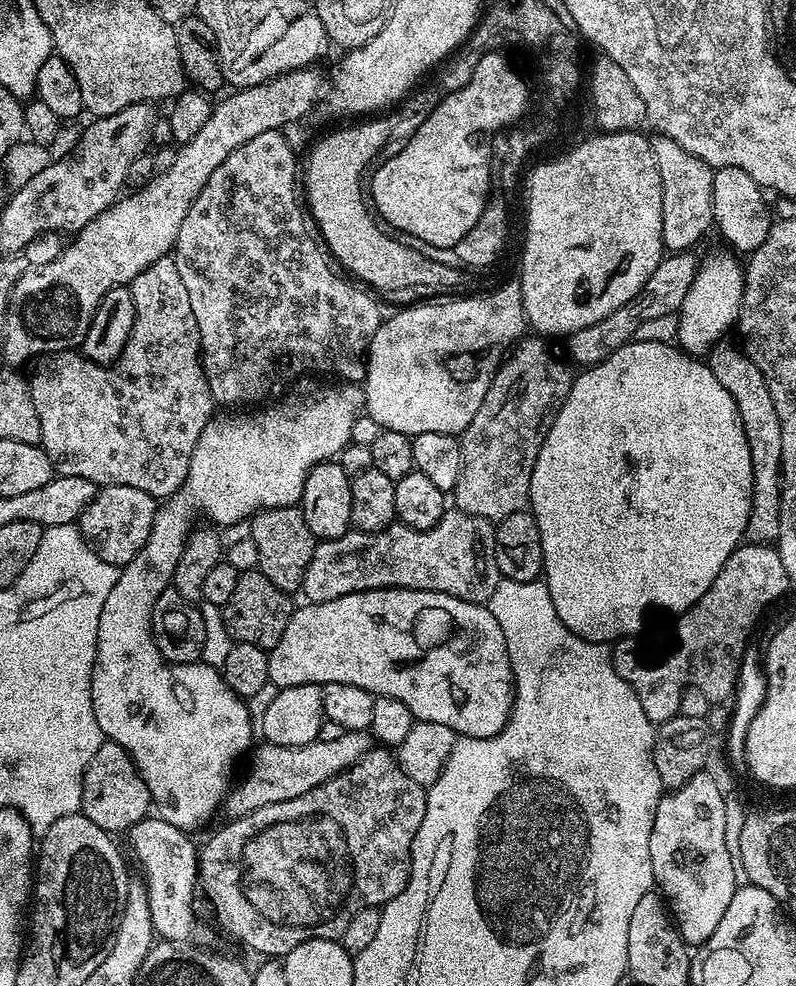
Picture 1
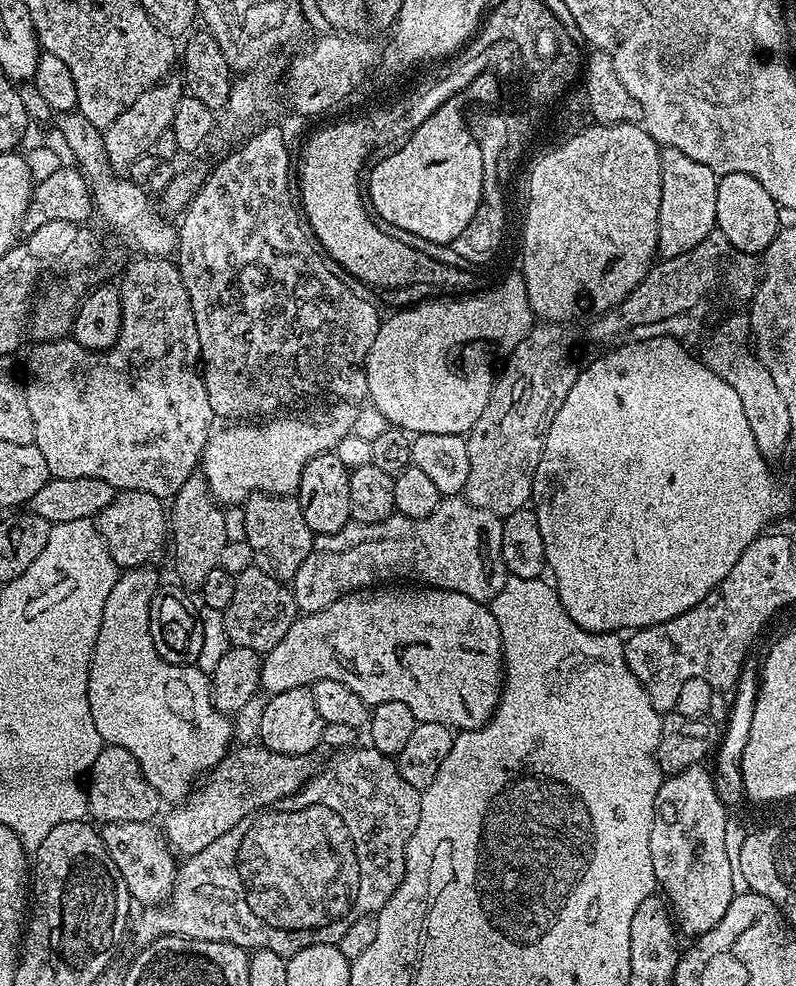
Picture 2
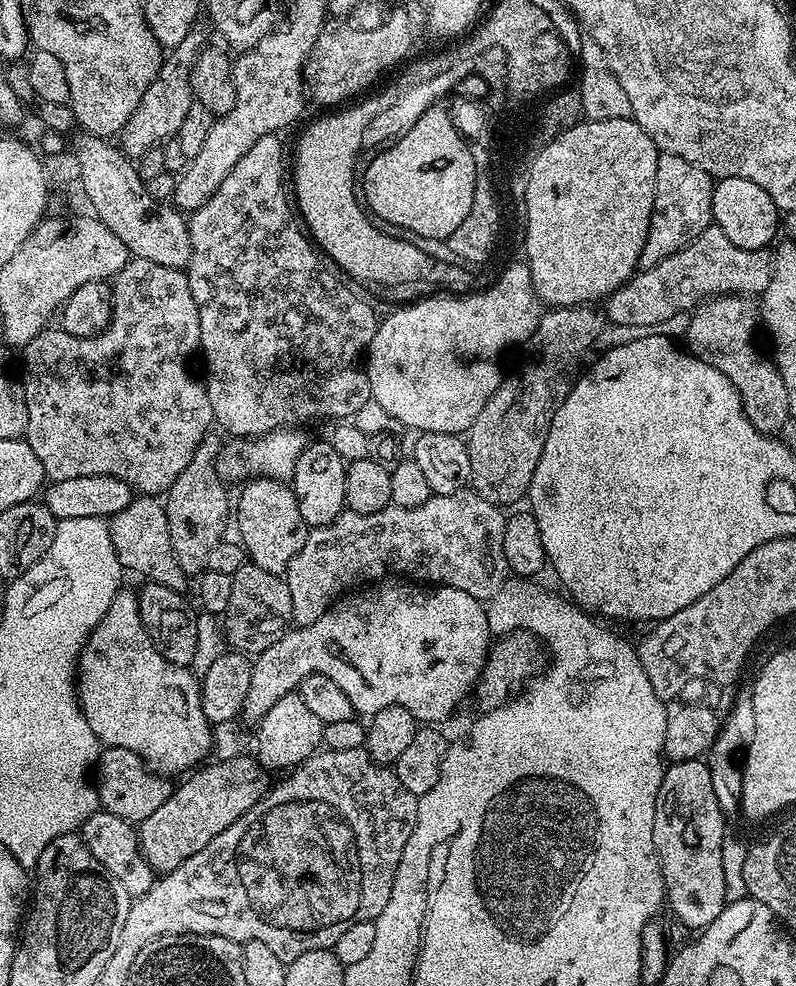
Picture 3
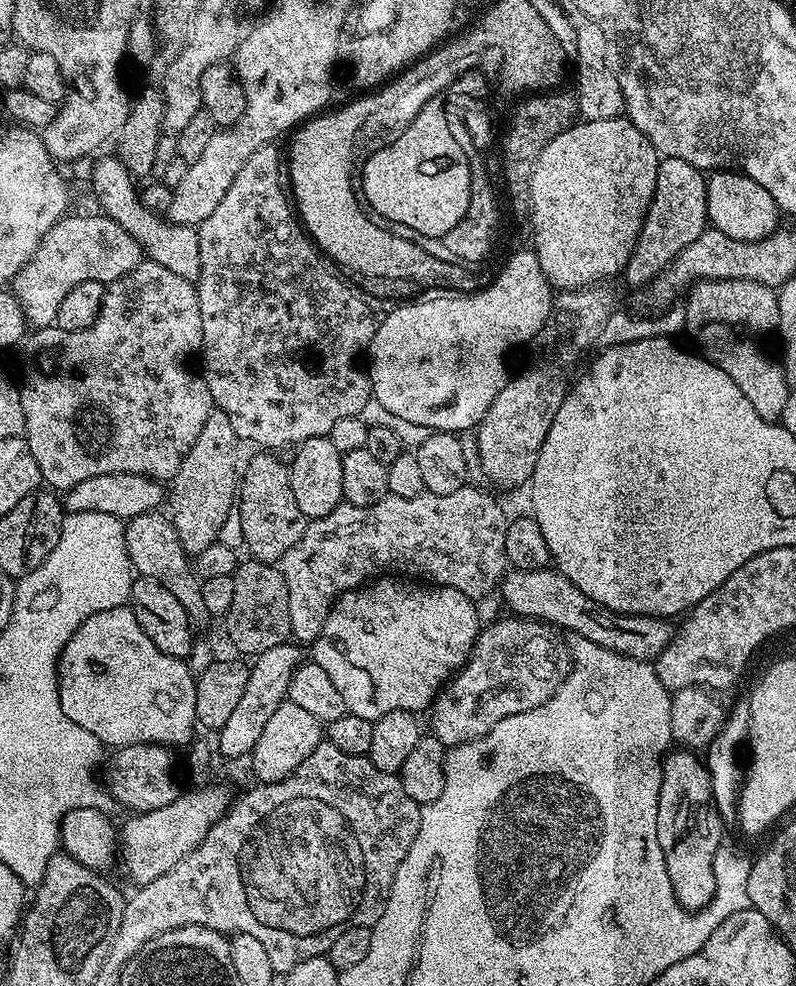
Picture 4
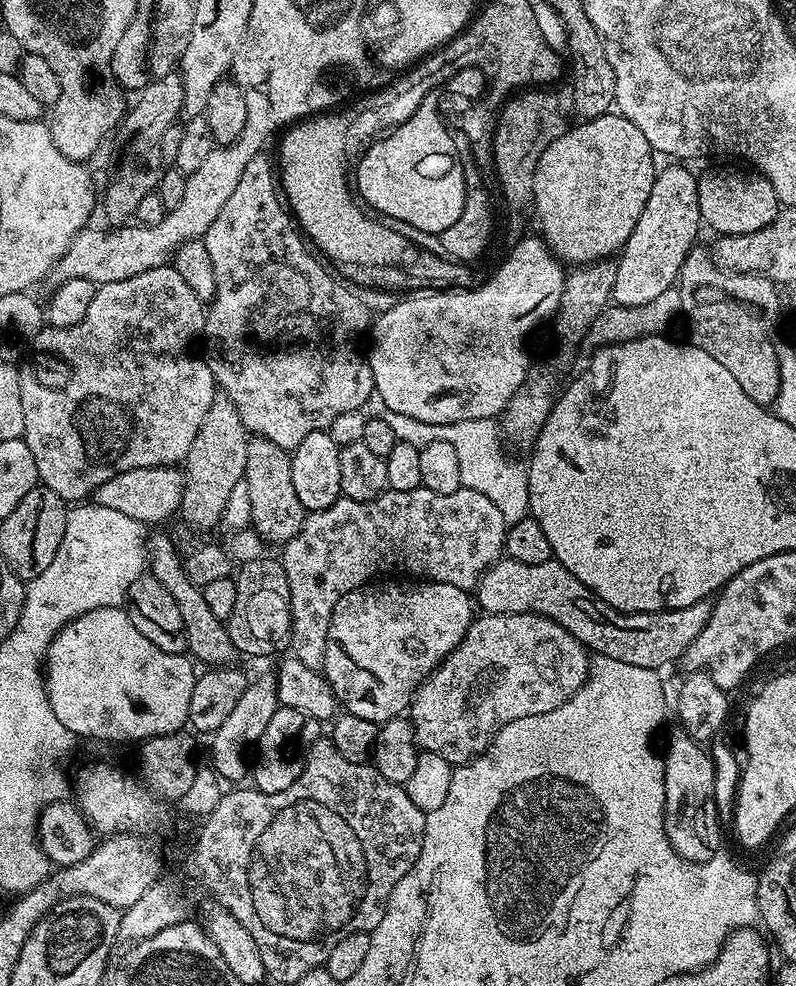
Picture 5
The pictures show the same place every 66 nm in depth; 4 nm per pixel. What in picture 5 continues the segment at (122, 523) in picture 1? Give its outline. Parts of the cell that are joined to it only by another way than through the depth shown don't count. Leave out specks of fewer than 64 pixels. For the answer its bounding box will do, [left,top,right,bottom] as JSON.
[146,532,238,666]

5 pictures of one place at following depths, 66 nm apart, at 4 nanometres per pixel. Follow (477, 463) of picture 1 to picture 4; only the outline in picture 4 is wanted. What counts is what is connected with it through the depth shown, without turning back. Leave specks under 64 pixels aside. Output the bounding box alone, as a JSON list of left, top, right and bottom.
[474,282,617,488]

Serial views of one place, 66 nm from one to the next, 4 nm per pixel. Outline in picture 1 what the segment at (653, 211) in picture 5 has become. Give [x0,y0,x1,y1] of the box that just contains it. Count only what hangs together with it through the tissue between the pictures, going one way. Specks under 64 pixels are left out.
[651,134,714,253]

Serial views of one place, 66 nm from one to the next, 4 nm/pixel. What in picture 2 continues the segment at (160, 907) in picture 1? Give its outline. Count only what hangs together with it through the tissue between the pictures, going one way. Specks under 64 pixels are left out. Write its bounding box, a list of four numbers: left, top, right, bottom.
[99,822,178,906]

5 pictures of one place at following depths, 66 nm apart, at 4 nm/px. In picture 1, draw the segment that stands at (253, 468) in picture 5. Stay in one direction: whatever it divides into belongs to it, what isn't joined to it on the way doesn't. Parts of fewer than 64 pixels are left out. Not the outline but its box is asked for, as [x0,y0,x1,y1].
[250,507,318,594]

